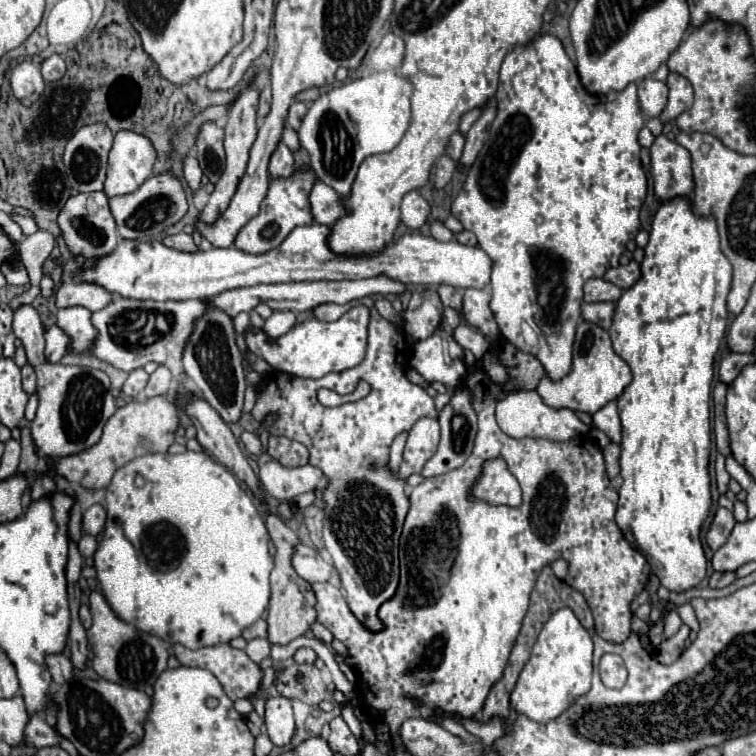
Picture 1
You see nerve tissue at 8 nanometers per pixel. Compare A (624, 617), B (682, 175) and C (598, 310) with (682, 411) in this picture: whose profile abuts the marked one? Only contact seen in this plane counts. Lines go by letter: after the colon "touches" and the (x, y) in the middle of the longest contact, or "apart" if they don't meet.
A: touches (625, 536)
B: touches (675, 196)
C: touches (612, 316)

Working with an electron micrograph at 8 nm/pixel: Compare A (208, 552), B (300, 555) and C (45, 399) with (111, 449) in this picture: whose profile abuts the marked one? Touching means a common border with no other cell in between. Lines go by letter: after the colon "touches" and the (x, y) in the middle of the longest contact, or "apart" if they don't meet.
A: touches (131, 460)
B: apart
C: touches (91, 446)

